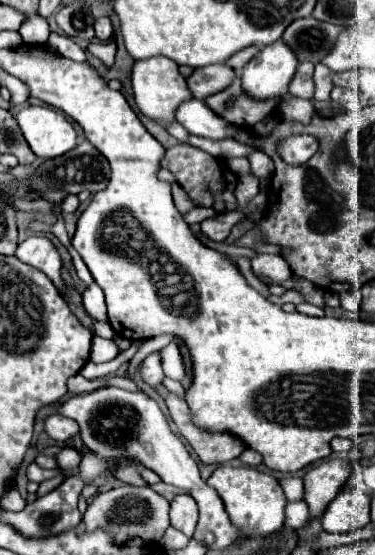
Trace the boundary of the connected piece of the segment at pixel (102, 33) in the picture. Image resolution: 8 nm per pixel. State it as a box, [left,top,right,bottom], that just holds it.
[95,16,113,42]

